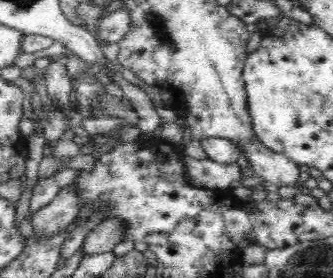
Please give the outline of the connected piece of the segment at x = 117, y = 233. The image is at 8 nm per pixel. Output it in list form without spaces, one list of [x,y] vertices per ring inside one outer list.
[[[111,217],[101,221],[85,236],[82,244],[84,255],[112,251],[113,247],[123,240],[125,230],[127,230],[125,219]]]

